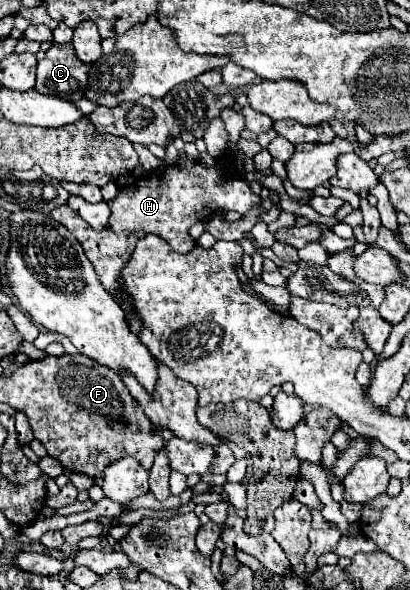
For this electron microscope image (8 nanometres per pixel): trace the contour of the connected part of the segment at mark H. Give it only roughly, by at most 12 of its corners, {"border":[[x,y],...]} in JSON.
{"border":[[232,166],[154,170],[122,188],[96,232],[50,212],[82,242],[102,286],[120,288],[148,233],[186,254],[190,226],[262,198]]}

